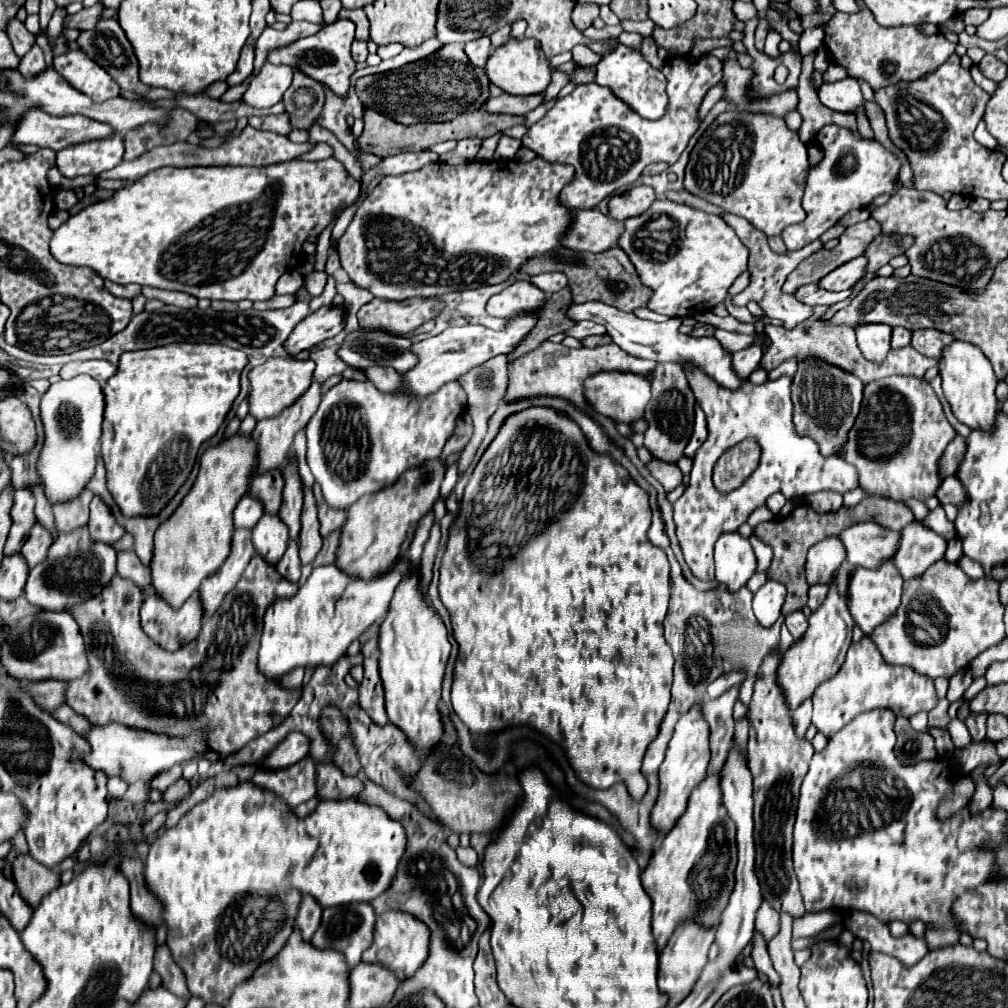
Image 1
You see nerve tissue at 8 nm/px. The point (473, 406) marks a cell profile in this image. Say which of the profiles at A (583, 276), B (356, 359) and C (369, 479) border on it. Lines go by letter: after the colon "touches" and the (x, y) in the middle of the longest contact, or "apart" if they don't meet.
A: apart
B: apart
C: touches (463, 392)

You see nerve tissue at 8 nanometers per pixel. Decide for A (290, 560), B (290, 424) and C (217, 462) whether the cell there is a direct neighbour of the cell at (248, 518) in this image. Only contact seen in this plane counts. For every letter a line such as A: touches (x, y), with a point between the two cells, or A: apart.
A: apart
B: apart
C: touches (234, 508)

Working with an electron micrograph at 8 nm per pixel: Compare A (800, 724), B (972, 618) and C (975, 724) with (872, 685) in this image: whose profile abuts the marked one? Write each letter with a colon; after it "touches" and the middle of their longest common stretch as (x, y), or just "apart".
A: touches (811, 711)
B: touches (897, 664)
C: apart

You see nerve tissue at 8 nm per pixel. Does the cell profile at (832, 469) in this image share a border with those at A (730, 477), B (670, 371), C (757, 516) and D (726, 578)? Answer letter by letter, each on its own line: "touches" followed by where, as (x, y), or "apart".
A: touches (749, 475)
B: touches (689, 385)
C: touches (753, 509)
D: touches (713, 550)

